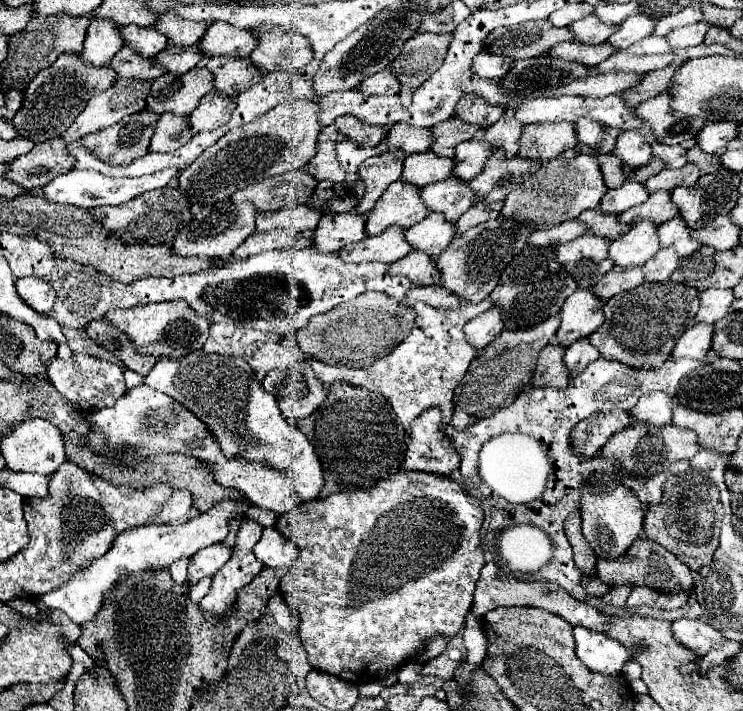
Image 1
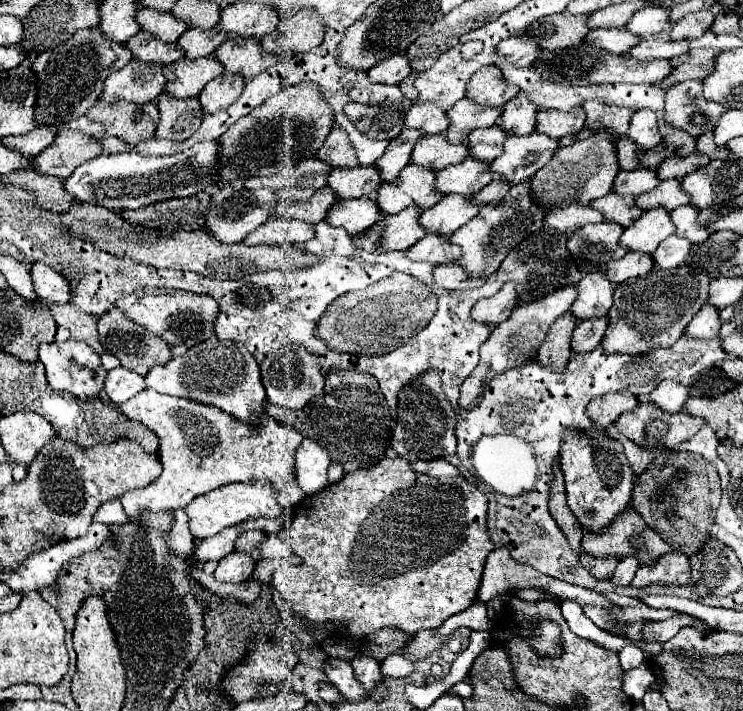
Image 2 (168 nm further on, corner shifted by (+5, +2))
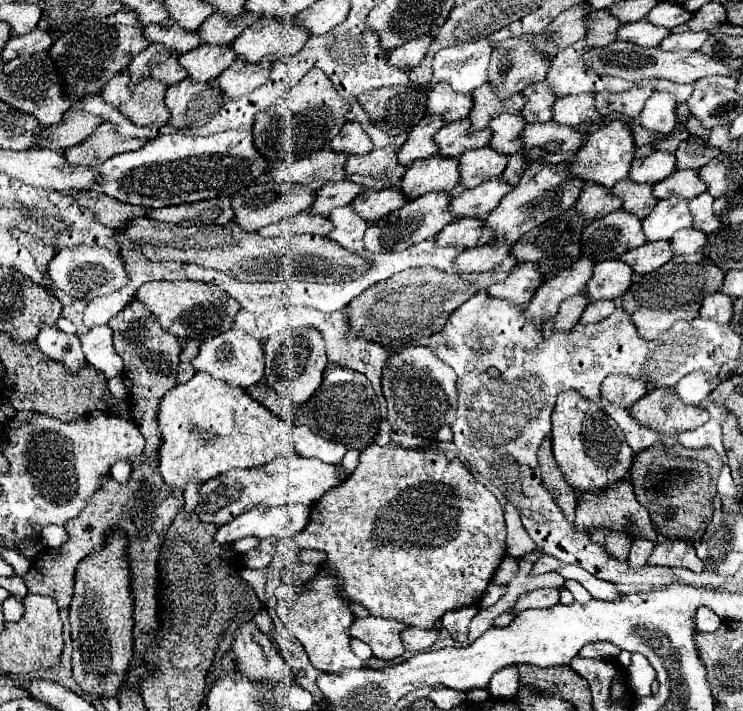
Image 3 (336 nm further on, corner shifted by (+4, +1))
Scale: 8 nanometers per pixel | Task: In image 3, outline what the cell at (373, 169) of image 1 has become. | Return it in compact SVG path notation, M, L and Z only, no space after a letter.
M426 115L408 135L408 141L398 151L398 159L404 165L412 165L416 159L432 157L438 153L438 145L434 143L436 131L444 127L444 119L440 115Z

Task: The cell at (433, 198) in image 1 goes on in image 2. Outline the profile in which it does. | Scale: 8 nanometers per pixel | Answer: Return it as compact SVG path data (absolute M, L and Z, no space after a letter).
M465 158L455 166L447 166L435 176L435 188L441 194L461 194L463 198L475 196L483 186L491 182L491 174L487 174L485 162L475 162L473 158Z

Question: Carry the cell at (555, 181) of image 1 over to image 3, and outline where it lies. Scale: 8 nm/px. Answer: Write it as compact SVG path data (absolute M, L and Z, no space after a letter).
M614 119L610 125L606 125L604 129L598 129L584 141L584 147L572 159L570 171L584 181L594 181L604 187L614 187L614 183L628 177L630 163L634 159L634 151L636 151L636 145L634 145L630 125L620 119Z

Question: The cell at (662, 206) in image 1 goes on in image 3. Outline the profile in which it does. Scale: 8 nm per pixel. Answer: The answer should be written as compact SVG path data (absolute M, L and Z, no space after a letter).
M676 169L672 175L662 179L654 185L654 195L658 199L666 199L672 195L680 195L686 199L692 199L706 191L706 183L698 177L698 171L692 169Z

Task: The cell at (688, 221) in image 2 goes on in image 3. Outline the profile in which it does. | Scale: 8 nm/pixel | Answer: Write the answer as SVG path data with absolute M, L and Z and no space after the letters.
M704 191L702 195L690 201L692 215L694 215L694 227L700 227L704 233L712 233L722 225L722 221L712 213L712 203L714 203L714 197L708 191Z

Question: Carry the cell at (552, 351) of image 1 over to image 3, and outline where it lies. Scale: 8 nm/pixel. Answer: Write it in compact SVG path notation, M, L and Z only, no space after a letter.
M578 293L578 295L572 295L572 297L566 297L562 303L560 303L560 309L558 313L552 317L552 327L548 327L548 321L542 325L544 333L546 331L554 331L554 329L564 329L564 331L570 331L570 327L574 327L584 311L584 307L588 305L588 297L584 293Z

